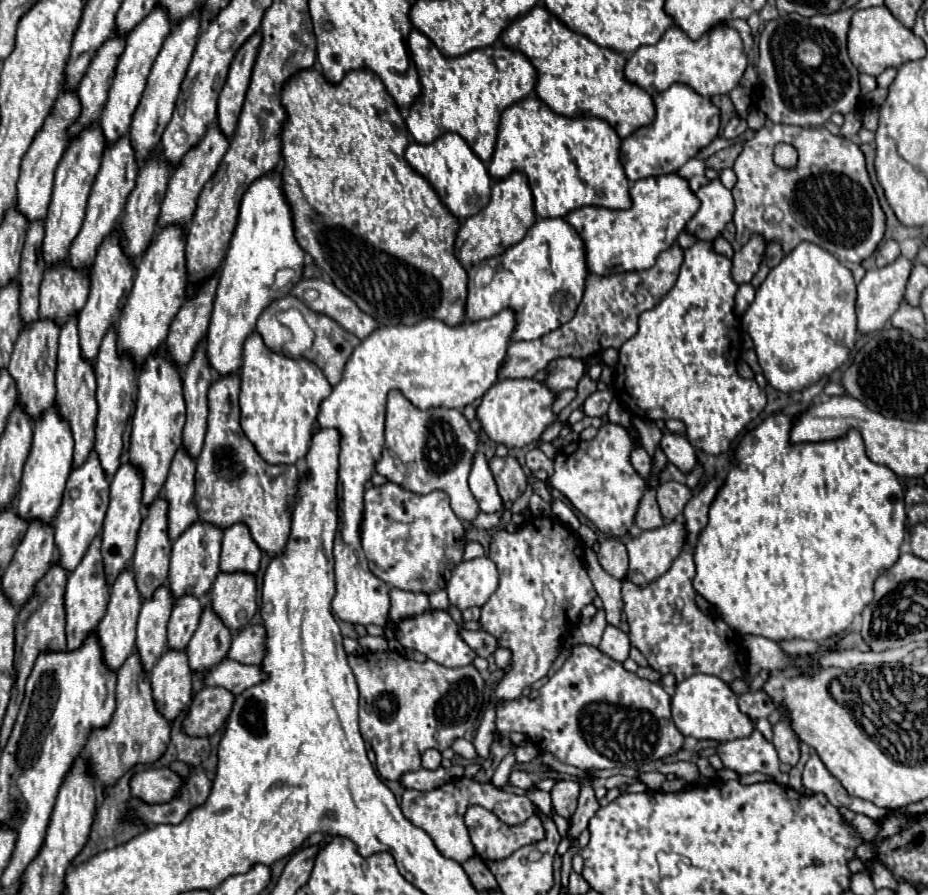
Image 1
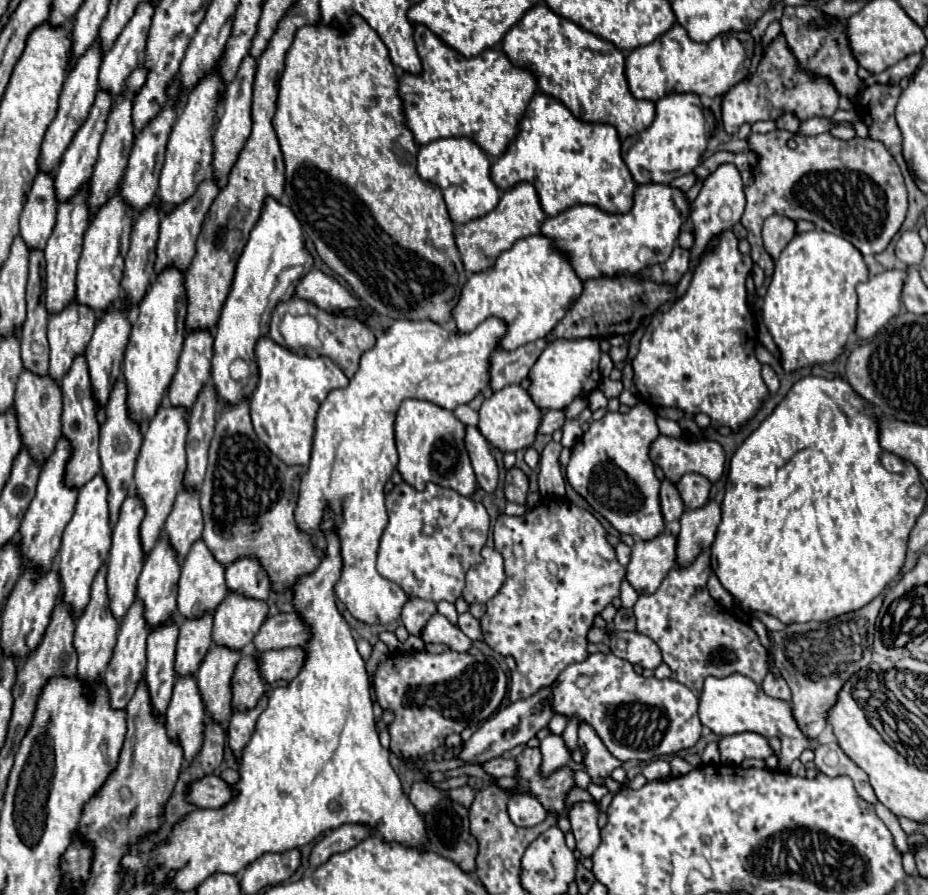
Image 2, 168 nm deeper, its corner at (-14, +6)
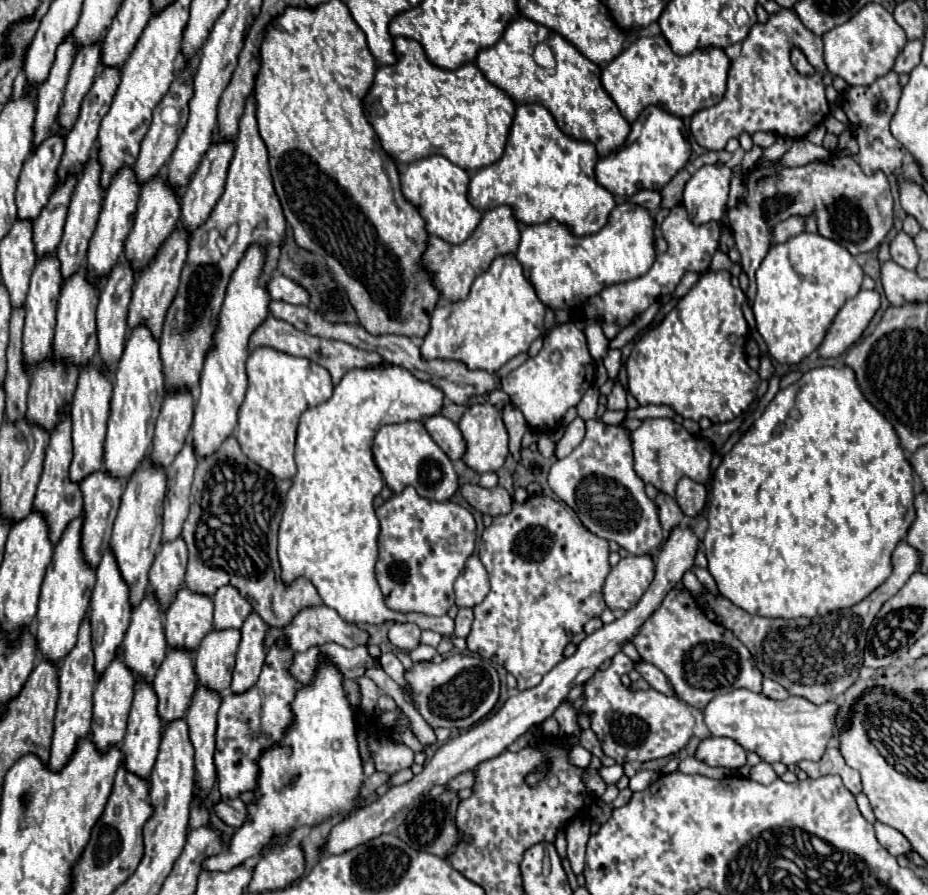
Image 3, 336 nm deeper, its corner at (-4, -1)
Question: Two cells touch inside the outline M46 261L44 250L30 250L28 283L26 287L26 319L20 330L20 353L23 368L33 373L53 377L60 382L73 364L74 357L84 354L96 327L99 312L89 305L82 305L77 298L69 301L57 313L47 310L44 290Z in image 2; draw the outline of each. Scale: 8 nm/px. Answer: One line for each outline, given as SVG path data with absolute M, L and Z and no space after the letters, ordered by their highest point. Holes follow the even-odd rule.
M30 250L28 283L26 287L26 319L20 330L20 353L23 368L33 373L46 375L49 371L50 348L48 344L47 330L50 312L47 310L44 290L44 278L46 278L46 261L44 250Z
M77 298L69 301L63 309L57 313L50 313L48 318L48 344L50 348L50 363L48 375L55 381L60 382L67 370L73 364L74 357L84 354L85 348L91 340L96 327L99 312L93 310L89 305L82 305Z

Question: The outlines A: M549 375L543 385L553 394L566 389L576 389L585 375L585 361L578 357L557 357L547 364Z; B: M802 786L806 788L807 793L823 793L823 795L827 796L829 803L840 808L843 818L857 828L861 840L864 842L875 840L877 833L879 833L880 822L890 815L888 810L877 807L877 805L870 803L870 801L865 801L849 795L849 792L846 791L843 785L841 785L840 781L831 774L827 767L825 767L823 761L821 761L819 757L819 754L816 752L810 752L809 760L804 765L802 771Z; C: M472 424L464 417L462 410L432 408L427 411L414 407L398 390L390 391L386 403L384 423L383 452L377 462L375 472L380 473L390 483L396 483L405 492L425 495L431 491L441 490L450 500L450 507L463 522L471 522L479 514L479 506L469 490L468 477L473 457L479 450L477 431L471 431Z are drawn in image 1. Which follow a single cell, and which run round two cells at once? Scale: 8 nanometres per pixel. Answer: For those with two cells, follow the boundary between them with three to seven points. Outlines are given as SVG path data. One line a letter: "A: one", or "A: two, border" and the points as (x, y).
A: one
B: two, border (840, 808), (844, 806), (853, 812), (864, 814), (879, 822)
C: one

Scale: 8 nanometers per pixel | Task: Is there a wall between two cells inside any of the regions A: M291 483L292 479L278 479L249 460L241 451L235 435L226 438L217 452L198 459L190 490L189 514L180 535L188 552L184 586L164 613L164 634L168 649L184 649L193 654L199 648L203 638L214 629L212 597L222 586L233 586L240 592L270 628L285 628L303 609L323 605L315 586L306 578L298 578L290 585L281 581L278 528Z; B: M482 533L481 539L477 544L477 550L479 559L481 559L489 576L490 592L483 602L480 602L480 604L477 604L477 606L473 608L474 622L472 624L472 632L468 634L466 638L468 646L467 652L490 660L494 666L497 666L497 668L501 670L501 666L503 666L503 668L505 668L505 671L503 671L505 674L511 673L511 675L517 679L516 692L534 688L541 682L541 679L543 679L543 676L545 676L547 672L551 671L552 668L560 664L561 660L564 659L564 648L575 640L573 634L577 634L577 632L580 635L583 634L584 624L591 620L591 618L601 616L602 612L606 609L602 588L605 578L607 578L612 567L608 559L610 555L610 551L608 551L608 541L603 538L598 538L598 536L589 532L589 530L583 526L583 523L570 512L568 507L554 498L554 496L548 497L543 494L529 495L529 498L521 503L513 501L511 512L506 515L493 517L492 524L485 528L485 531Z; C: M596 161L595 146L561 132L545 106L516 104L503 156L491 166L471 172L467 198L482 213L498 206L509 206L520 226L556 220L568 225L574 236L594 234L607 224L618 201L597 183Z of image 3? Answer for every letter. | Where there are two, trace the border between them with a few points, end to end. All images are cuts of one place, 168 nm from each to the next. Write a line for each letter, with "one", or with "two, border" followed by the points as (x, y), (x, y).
A: two, border (184, 585), (196, 593), (202, 593), (211, 597)
B: one
C: one

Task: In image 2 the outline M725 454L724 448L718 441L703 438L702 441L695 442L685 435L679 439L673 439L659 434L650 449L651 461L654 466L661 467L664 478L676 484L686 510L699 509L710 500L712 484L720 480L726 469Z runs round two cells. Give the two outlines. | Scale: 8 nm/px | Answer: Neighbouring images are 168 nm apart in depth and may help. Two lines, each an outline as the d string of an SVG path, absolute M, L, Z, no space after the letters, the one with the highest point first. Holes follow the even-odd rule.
M659 434L656 441L652 442L650 449L650 457L654 466L661 467L664 478L674 484L679 482L685 473L699 473L699 475L706 477L711 484L715 484L724 475L726 469L725 454L724 448L718 441L703 438L702 441L695 442L691 437L685 435L679 439L673 439Z
M685 473L676 483L677 491L683 500L686 510L699 509L710 500L712 484L699 473Z

